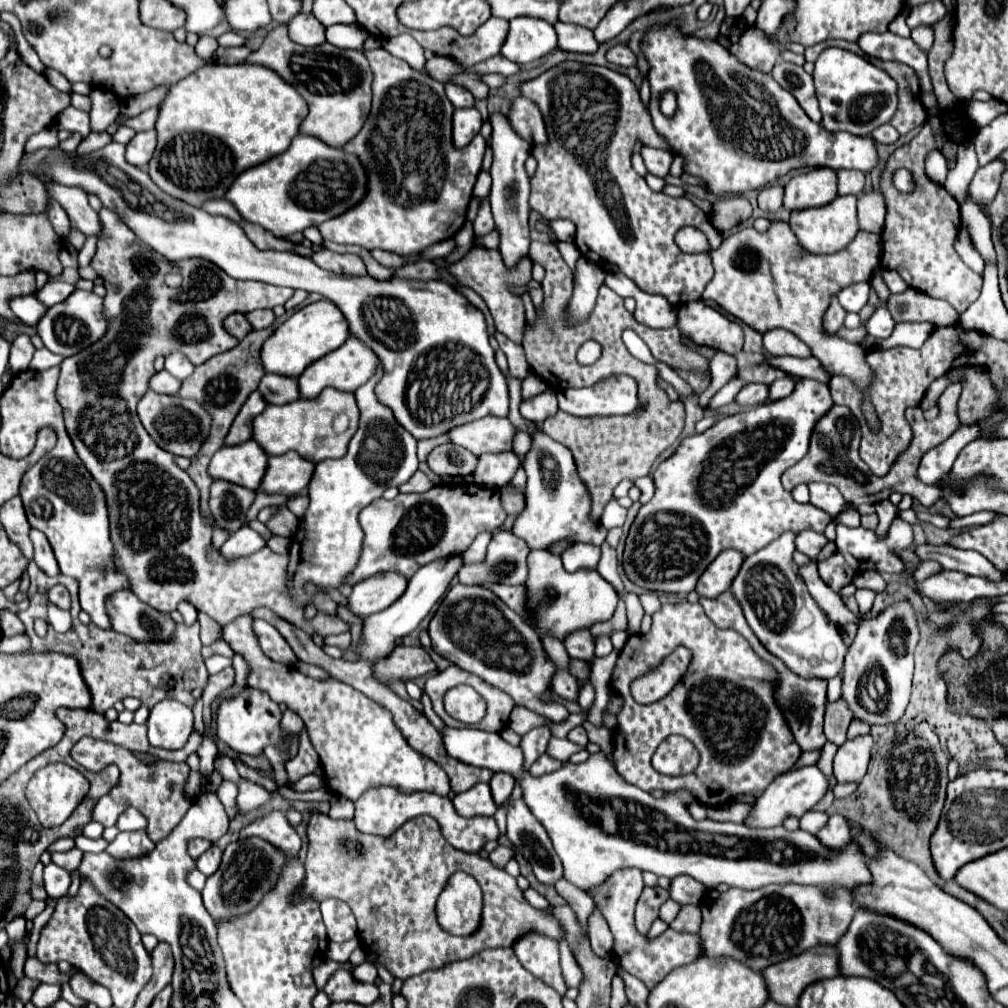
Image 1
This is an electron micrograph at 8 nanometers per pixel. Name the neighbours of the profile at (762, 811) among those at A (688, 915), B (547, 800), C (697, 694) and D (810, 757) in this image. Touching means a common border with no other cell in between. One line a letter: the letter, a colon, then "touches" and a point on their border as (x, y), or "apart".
A: apart
B: touches (762, 827)
C: touches (772, 781)
D: touches (804, 766)

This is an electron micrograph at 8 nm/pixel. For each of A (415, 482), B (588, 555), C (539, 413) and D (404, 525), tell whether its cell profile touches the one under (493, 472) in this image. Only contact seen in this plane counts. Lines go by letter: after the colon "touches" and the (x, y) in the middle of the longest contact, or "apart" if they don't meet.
A: apart
B: apart
C: apart
D: touches (485, 486)

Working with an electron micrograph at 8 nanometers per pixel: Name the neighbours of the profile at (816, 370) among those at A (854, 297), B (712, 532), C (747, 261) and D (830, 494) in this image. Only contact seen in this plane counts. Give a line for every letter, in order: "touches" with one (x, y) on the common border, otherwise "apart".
A: apart
B: touches (811, 378)
C: touches (822, 365)
D: apart

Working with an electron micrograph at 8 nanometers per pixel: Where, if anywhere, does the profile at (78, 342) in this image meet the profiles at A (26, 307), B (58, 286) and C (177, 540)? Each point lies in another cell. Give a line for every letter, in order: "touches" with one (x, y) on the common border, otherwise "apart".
A: touches (40, 317)
B: touches (63, 300)
C: touches (99, 338)

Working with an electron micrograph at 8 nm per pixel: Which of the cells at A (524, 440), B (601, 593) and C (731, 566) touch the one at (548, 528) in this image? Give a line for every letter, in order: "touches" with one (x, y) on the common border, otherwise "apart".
A: touches (530, 444)
B: touches (539, 548)
C: apart

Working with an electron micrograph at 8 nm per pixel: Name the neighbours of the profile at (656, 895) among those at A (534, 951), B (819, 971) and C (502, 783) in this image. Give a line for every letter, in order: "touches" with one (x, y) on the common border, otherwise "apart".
A: apart
B: apart
C: apart

